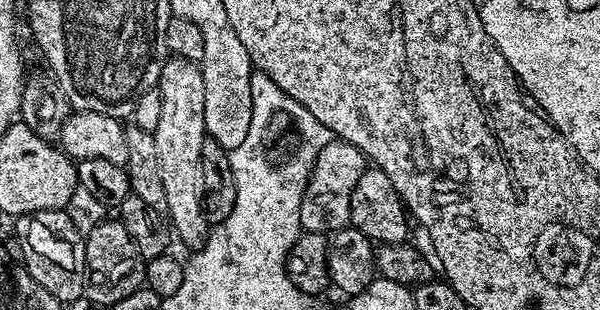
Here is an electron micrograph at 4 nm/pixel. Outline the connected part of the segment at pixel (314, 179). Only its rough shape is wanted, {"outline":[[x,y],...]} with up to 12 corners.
{"outline":[[322,144],[299,212],[304,232],[350,224],[353,189],[369,160]]}

